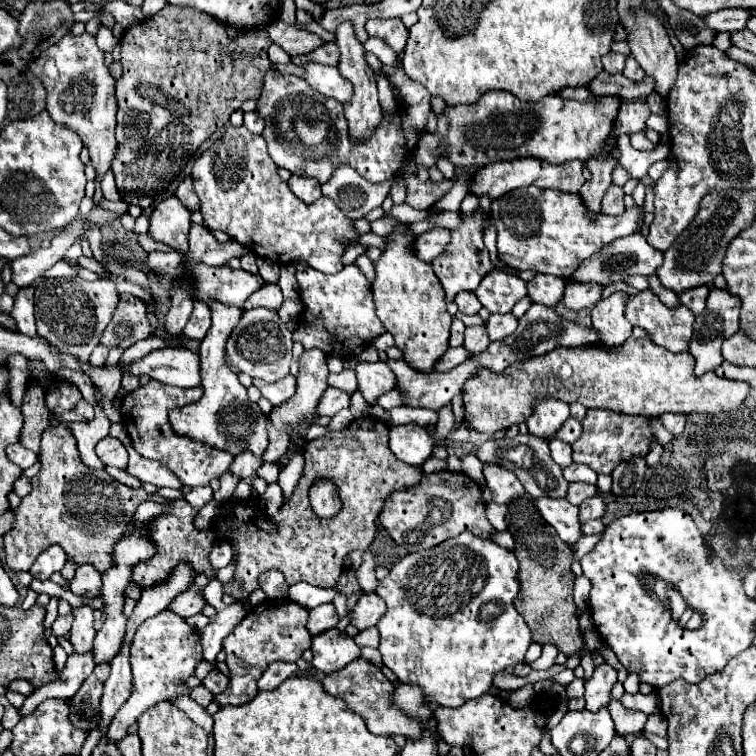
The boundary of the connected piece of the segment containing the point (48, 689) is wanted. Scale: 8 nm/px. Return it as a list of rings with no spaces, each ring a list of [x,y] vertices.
[[[88,651],[84,655],[80,653],[72,653],[68,655],[68,661],[66,661],[66,667],[62,669],[62,673],[58,675],[58,681],[52,685],[44,685],[40,687],[38,691],[34,691],[26,703],[22,705],[22,715],[26,713],[32,713],[38,703],[46,701],[48,697],[54,697],[54,699],[70,699],[78,689],[80,685],[84,683],[84,679],[92,673],[94,669],[94,651]]]

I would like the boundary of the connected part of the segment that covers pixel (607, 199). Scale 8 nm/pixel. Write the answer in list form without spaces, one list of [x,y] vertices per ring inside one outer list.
[[[610,187],[602,199],[604,215],[622,215],[624,213],[624,191],[622,187]]]

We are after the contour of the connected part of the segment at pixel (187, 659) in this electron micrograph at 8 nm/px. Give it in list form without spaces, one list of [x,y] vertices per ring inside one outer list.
[[[162,611],[160,615],[146,619],[134,639],[132,639],[132,651],[130,651],[130,665],[132,665],[132,675],[134,675],[134,691],[130,699],[118,709],[114,715],[106,739],[110,743],[118,743],[122,737],[126,737],[128,727],[146,711],[148,707],[172,699],[180,693],[188,695],[190,691],[184,687],[184,679],[188,679],[194,671],[194,667],[202,661],[202,647],[200,647],[200,633],[192,629],[182,617],[178,617],[172,611]]]

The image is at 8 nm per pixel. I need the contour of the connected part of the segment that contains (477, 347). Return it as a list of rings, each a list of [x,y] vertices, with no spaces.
[[[468,327],[464,335],[464,349],[472,355],[482,353],[490,345],[490,339],[486,335],[486,327]]]

